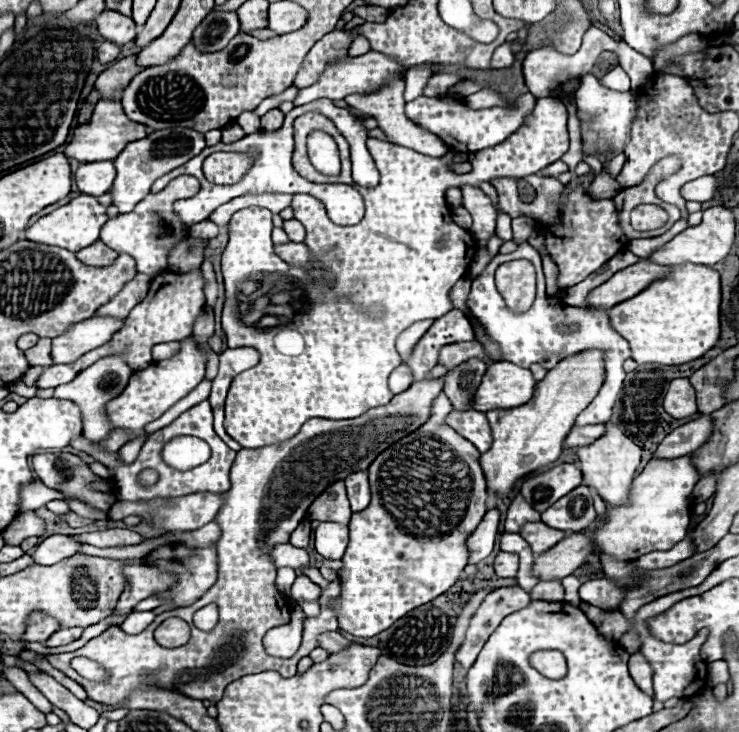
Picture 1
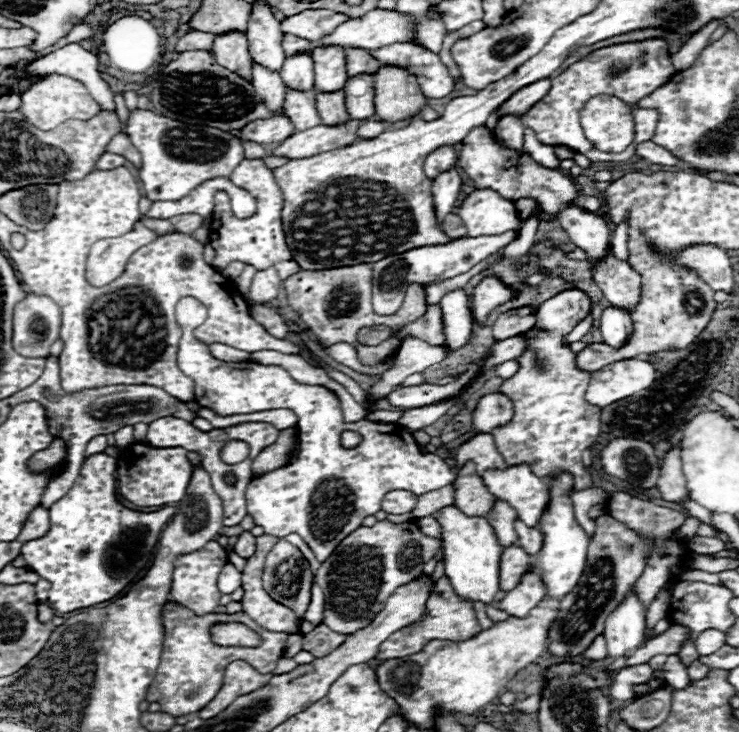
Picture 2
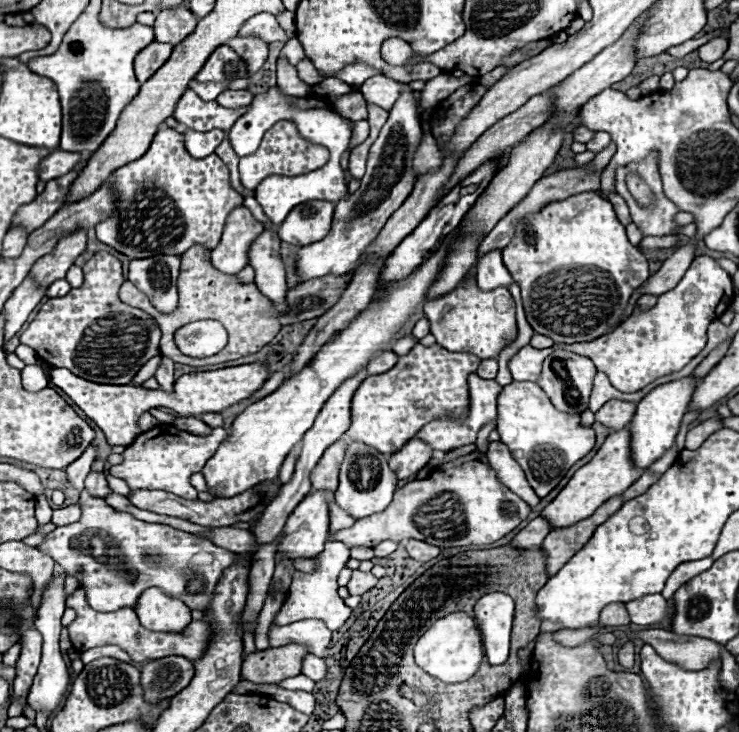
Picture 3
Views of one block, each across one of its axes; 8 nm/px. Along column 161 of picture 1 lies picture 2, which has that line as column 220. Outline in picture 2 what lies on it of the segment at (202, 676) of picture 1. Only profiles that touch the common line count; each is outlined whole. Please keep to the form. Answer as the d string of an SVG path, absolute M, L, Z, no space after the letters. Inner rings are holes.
M168 602L164 606L162 614L164 622L164 648L160 656L160 666L156 670L154 682L148 686L146 700L158 702L160 710L172 716L184 716L202 710L220 690L224 670L234 660L246 660L250 666L254 666L258 672L268 674L276 668L278 660L284 656L286 648L286 634L282 632L266 632L262 630L248 614L206 614L196 616L192 610L186 610L184 606L176 606ZM226 622L242 622L250 630L254 630L264 642L254 648L242 648L242 646L218 646L210 640L210 628L214 624L226 624Z

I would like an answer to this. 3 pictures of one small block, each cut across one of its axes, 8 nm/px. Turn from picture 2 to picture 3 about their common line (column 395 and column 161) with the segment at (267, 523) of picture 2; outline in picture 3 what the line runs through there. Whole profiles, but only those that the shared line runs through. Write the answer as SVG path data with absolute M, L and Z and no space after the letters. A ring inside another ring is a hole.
M158 424L154 430L142 432L122 452L122 464L112 466L110 474L122 478L130 490L166 490L186 500L198 500L198 490L190 484L190 476L204 468L226 438L228 432L224 428L214 428L210 436L194 436L190 432L176 430L174 426Z

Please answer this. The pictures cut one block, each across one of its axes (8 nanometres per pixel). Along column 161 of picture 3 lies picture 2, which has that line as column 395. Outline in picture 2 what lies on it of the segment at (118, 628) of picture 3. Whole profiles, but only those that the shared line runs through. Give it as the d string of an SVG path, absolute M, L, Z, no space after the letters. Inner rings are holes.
M440 578L436 582L436 586L432 588L432 594L428 598L428 604L426 604L426 614L422 616L422 620L418 624L410 624L398 632L394 632L386 642L382 642L376 658L378 660L390 660L390 658L404 658L404 656L410 656L410 654L416 654L420 652L428 642L432 640L450 640L450 642L462 642L462 640L468 640L468 638L474 638L476 634L480 634L482 628L478 626L478 620L476 620L476 612L472 610L470 604L466 602L460 602L458 594L454 592L452 584L448 578Z

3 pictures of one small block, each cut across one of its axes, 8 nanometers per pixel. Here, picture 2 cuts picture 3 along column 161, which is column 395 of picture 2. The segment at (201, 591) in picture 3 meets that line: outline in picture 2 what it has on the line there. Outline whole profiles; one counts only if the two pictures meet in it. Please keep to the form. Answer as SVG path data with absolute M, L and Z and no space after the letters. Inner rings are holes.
M382 520L370 528L360 526L354 534L348 534L336 546L334 554L316 570L316 582L326 596L324 624L342 634L354 634L356 630L366 628L374 616L382 612L386 598L394 588L408 584L422 574L424 564L436 554L440 544L438 538L426 536L414 520L404 524Z

